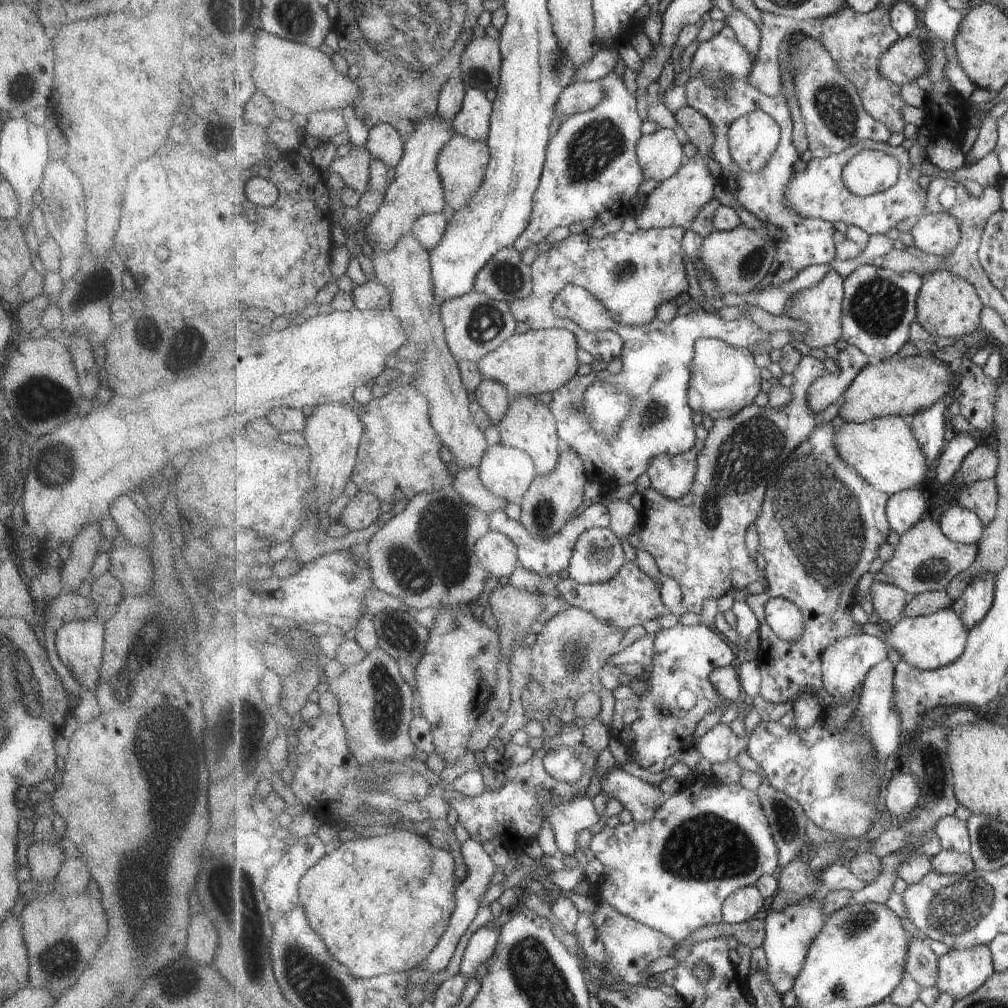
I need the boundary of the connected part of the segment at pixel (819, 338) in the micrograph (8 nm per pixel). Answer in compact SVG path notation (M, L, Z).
M831 269L818 285L801 289L791 298L792 306L787 306L785 314L791 318L800 319L808 325L809 330L803 334L803 342L810 348L825 348L843 339L844 296L843 276L839 276L835 270Z

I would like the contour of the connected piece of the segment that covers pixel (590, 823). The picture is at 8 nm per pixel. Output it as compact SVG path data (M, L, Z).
M542 791L540 803L553 828L558 856L567 854L574 857L579 850L577 834L585 828L593 828L599 822L600 815L593 806L593 800L579 796L573 801L567 801L548 791Z

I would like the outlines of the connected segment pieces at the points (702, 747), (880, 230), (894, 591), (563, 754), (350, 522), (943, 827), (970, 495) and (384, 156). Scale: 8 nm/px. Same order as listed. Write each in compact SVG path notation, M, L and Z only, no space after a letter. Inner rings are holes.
M719 723L702 737L695 748L703 757L714 763L735 759L741 750L747 750L747 745L747 738L739 739L728 724L724 726Z
M861 141L846 148L842 153L833 154L824 159L812 158L807 162L805 170L798 172L788 186L786 203L789 203L790 207L795 208L796 211L806 217L818 218L832 223L844 222L847 227L858 226L870 235L884 235L903 220L915 221L921 218L921 214L927 206L928 194L926 189L921 188L921 183L915 182L911 178L911 168L913 168L911 154L905 146L893 147L888 143L880 143L879 141ZM865 149L885 151L896 156L902 164L902 169L900 170L899 182L895 186L868 197L860 197L847 188L843 175L845 165L858 152Z
M876 582L869 586L872 590L870 596L874 602L873 607L881 620L887 620L891 626L903 619L904 608L915 598L914 594L905 592L897 585Z
M566 746L549 751L544 758L544 766L551 776L570 784L577 783L584 773L584 764L577 754Z
M360 492L349 500L339 522L345 526L346 531L365 530L381 516L381 503L374 494Z
M949 815L940 818L939 822L934 826L934 830L940 840L941 850L970 854L972 840L968 821L961 821L954 815Z
M978 480L963 488L958 503L975 511L985 527L996 519L1000 504L1000 492L996 480Z
M392 124L375 125L369 130L366 147L388 168L396 168L405 154L405 138Z

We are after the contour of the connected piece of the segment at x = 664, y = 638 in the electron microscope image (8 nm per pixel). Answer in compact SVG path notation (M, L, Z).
M678 622L671 628L662 628L656 634L655 669L646 681L646 690L637 694L624 679L613 691L615 709L611 724L612 735L630 748L634 761L643 769L659 774L665 768L665 760L669 756L693 747L693 732L705 716L715 711L727 712L730 701L717 690L711 676L718 668L736 665L736 658L735 646L714 627L683 625Z

